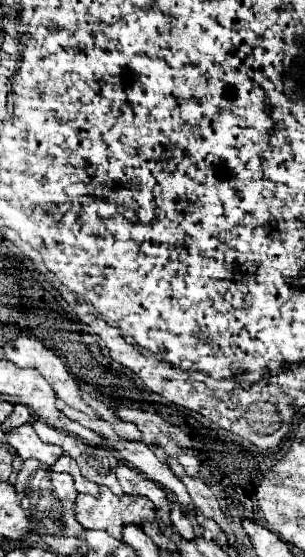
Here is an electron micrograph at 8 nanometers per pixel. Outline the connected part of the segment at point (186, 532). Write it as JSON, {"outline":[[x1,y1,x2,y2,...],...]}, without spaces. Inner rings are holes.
{"outline":[[177,503,171,505,171,521,173,521,175,529,179,531,179,535,181,535,183,539,189,539,189,541,191,541,191,539,195,537,195,527,193,527,191,519,181,511,181,507,179,507]]}

